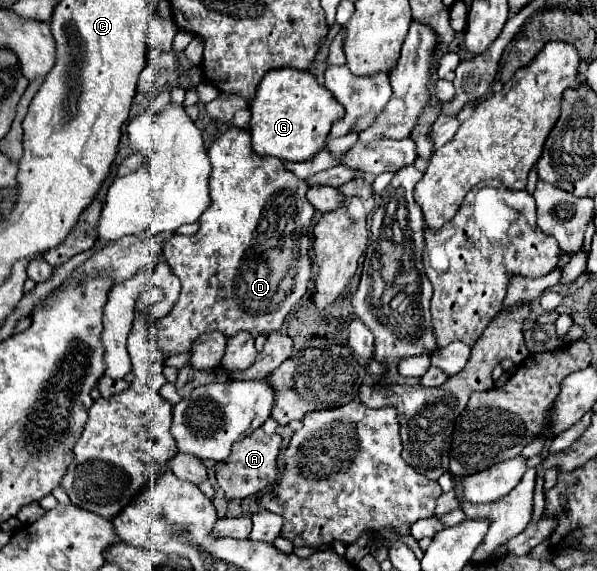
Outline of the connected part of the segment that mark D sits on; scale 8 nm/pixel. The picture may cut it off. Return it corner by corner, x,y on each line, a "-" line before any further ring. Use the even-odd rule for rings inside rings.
228,128
226,132
222,132
210,146
208,150
208,158
212,162
212,178
210,178
210,194
212,194
212,206
200,216
200,230
194,236
172,236
164,242
164,256
166,262
172,266
172,272
178,274
180,282
182,282
182,292
180,298
176,302
176,308
172,308
172,314
168,314
166,318
154,320
154,324
150,326
150,334
154,338
154,342
160,346
160,350
166,356
174,356
180,352
188,352
192,348
192,344
206,332
214,332
220,330
228,336
234,336
240,330
248,330
252,332
252,336
258,336
262,332
270,334
274,330
278,330
286,318
286,314
296,306
296,302
304,296
306,288
308,288
308,280
312,278
312,260
310,260
310,224
312,218
316,214
316,208
308,202
306,192
308,192
308,184
306,180
296,178
290,170
284,170
284,162
280,162
278,158
260,158
258,154
254,154
252,146
250,146
250,134
244,128

